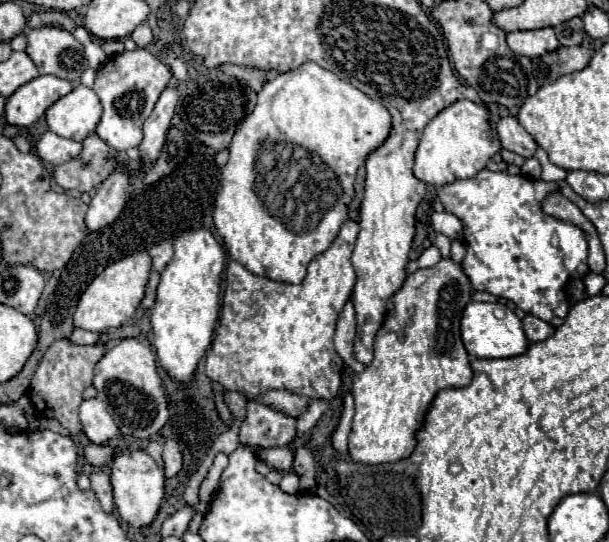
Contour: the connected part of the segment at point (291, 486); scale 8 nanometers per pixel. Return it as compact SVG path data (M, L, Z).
M286 472L280 482L280 490L284 490L286 494L296 494L298 492L298 476L294 472Z

